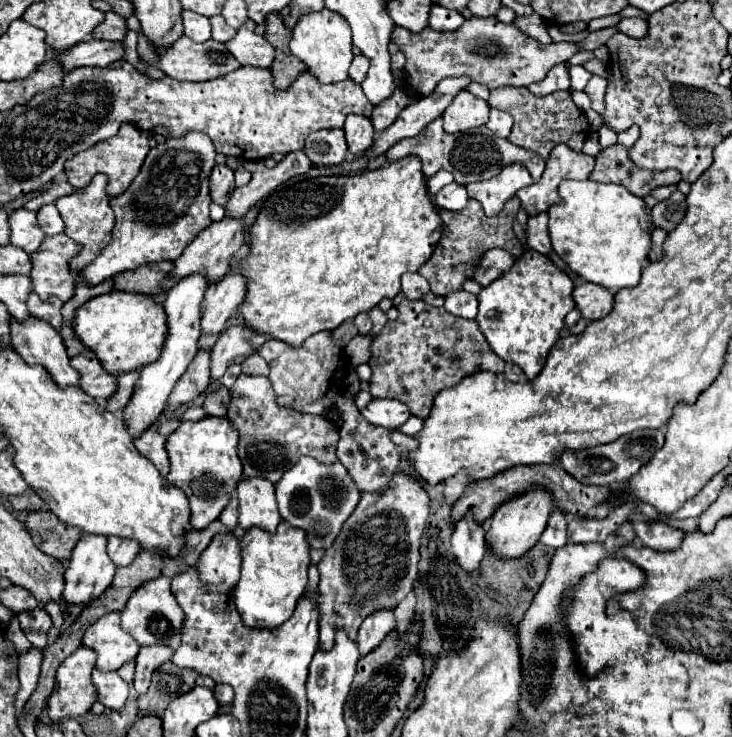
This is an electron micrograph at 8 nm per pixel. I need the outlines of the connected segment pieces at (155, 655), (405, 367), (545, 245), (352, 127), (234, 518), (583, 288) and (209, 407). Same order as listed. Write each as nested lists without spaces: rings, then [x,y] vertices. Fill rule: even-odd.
[[[148,646],[148,648],[140,648],[138,656],[136,656],[136,676],[134,676],[134,690],[138,694],[144,694],[150,686],[150,678],[152,672],[164,664],[170,662],[174,650],[170,650],[168,646]]]
[[[402,300],[398,312],[398,320],[388,322],[370,348],[370,394],[374,398],[396,398],[404,402],[414,416],[428,418],[440,390],[456,386],[462,378],[478,372],[502,374],[506,370],[506,362],[490,350],[476,320],[458,318],[444,308],[410,300]]]
[[[542,212],[528,220],[528,246],[540,254],[548,254],[552,250],[550,232],[548,232],[548,214]]]
[[[350,114],[350,118],[346,118],[344,124],[344,132],[346,132],[346,142],[348,142],[348,150],[352,156],[362,156],[366,154],[372,144],[374,144],[374,126],[370,122],[370,118],[358,116],[358,114]]]
[[[232,494],[230,504],[222,510],[220,522],[222,522],[228,530],[234,530],[234,528],[238,526],[238,500],[236,500],[236,494]]]
[[[578,282],[574,288],[574,302],[586,320],[598,320],[612,310],[614,294],[602,286]]]
[[[222,386],[222,388],[212,390],[212,392],[206,394],[206,400],[204,400],[202,408],[204,408],[206,414],[222,418],[222,416],[226,416],[226,410],[228,410],[230,402],[232,402],[232,394],[226,386]]]

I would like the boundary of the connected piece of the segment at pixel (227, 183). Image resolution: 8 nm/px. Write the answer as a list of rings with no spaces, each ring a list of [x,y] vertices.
[[[216,164],[214,170],[212,170],[212,176],[210,176],[212,202],[216,202],[220,206],[226,206],[234,188],[236,188],[234,186],[234,172],[224,164]]]

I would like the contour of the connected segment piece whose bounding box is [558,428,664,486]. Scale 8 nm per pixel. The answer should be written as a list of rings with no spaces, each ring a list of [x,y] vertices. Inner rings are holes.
[[[664,428],[636,430],[604,446],[592,446],[584,450],[564,450],[558,456],[558,462],[570,476],[578,478],[578,482],[582,484],[594,484],[594,486],[624,484],[640,470],[640,466],[644,466],[654,456],[658,448],[662,448],[662,444],[664,444]]]

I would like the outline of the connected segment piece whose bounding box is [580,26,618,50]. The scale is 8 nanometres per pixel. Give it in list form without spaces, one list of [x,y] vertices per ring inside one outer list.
[[[612,26],[612,28],[602,28],[602,30],[596,30],[596,32],[590,32],[588,38],[584,38],[584,40],[580,42],[580,46],[582,46],[582,50],[596,50],[598,46],[606,44],[608,38],[612,38],[616,32],[618,32],[616,26]]]

